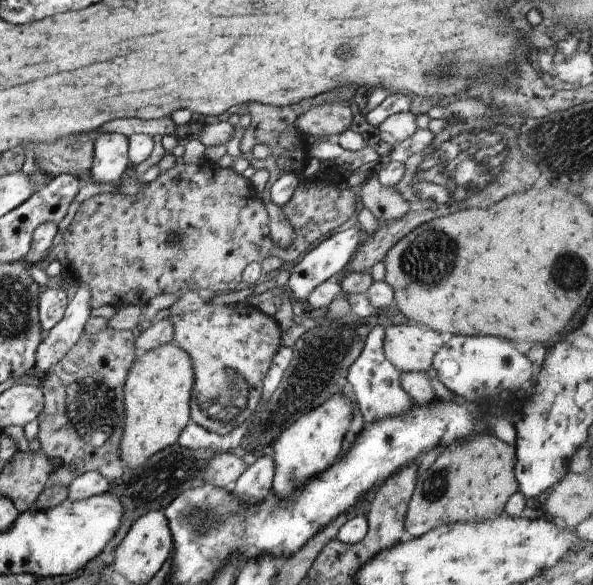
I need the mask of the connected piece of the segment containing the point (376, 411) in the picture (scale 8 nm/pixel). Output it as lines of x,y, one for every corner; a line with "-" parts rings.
375,324
365,340
362,352
358,354
358,358
348,368
346,374
347,385
351,388
358,410
366,422
401,416
413,406
413,400
400,386
402,372
395,369
384,356
384,335
384,327

